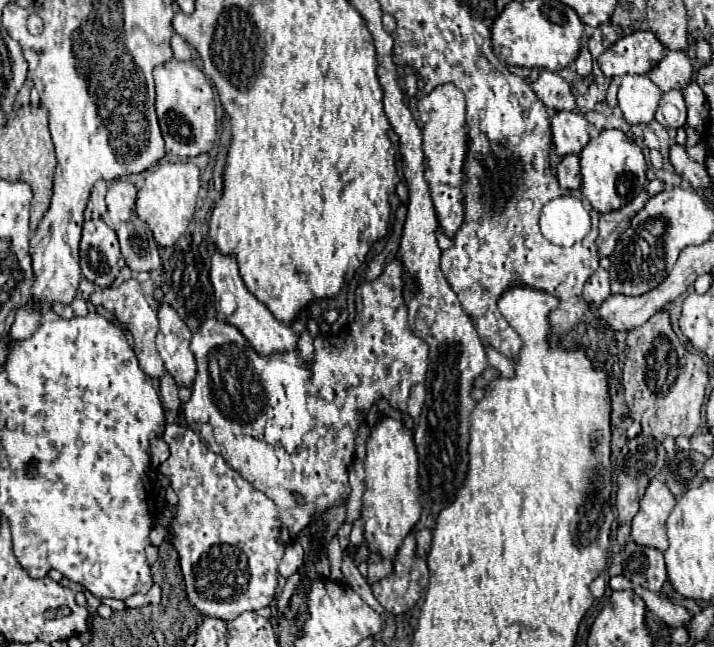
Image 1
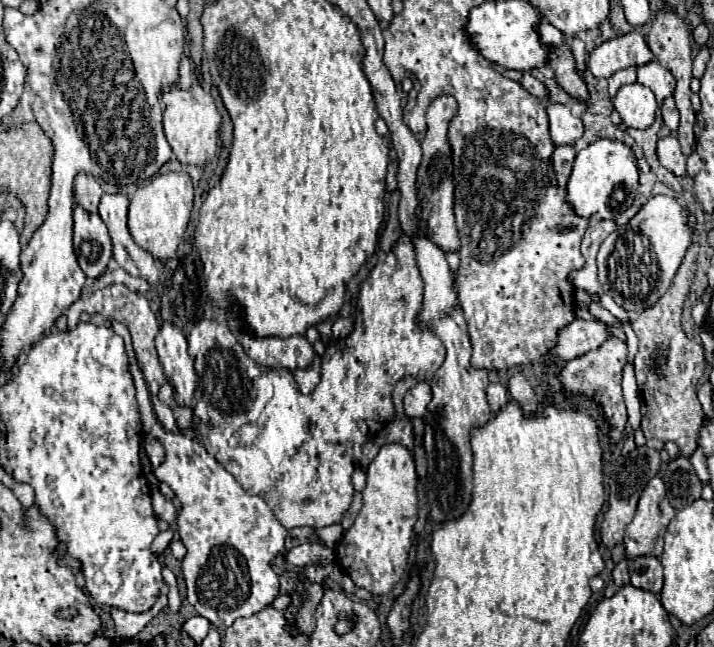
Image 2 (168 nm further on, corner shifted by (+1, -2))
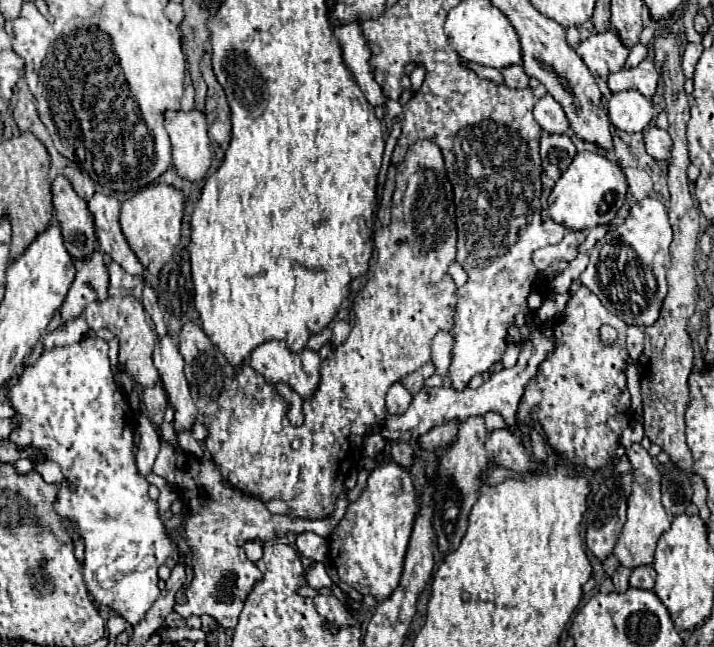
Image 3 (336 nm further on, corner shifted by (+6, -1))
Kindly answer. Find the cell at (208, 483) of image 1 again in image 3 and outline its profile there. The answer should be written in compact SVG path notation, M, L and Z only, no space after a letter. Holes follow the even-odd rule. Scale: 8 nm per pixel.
M162 441L162 449L158 453L152 469L156 475L164 477L168 483L176 485L182 493L182 499L188 507L186 513L186 537L190 547L190 563L194 569L192 585L186 593L186 603L176 605L176 613L182 617L188 615L212 615L224 629L234 629L238 625L240 611L244 607L244 601L248 593L252 591L252 585L260 581L260 571L256 565L246 557L242 545L246 541L268 541L274 537L280 537L288 531L314 531L322 537L328 537L332 529L336 527L336 521L344 517L344 511L348 507L348 497L342 493L336 501L336 509L332 517L328 519L292 519L288 515L274 515L266 509L266 505L246 495L238 489L230 489L224 485L224 477L220 475L218 467L212 461L202 461L194 457L186 457L184 453L178 453L172 445Z

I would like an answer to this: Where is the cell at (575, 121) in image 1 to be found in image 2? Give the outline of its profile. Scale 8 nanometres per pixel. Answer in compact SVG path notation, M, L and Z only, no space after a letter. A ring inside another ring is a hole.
M549 104L547 106L549 116L549 132L555 146L573 144L583 136L583 120L575 116L567 106L563 104Z

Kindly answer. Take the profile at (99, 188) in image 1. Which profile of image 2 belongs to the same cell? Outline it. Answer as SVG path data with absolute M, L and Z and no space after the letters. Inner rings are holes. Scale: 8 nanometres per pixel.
M79 174L77 182L75 182L75 202L85 208L87 212L97 212L99 200L103 196L103 190L99 186L99 182L89 176L89 174Z

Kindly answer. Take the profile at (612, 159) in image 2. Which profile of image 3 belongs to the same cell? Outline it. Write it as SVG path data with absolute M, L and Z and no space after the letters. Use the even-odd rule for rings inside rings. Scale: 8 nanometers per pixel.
M578 153L570 167L556 181L550 197L548 197L548 215L574 231L586 231L598 225L606 225L614 219L616 211L624 205L626 199L626 177L620 165L608 161L596 153Z

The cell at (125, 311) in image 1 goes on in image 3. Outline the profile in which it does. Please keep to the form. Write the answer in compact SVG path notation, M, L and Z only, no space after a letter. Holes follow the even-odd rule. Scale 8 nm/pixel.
M132 295L128 297L110 297L110 313L106 317L106 329L110 329L118 341L120 341L120 361L124 363L128 375L140 383L142 387L152 387L160 381L160 375L156 367L152 365L152 351L156 345L156 333L146 321L146 313L140 301L136 301Z

